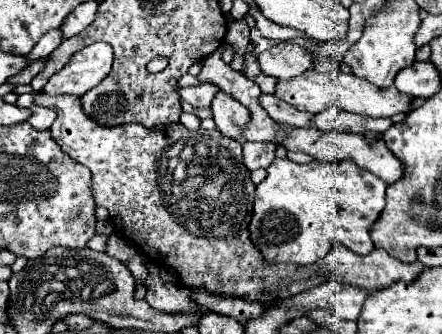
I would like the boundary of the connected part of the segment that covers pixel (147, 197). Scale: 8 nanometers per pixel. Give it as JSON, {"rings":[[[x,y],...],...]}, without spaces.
{"rings":[[[36,93],[34,99],[58,111],[50,127],[52,137],[66,155],[92,171],[94,201],[108,209],[110,221],[118,233],[136,243],[152,263],[176,271],[180,283],[188,289],[208,289],[220,297],[238,297],[272,305],[278,301],[278,295],[274,289],[266,287],[280,285],[284,289],[294,279],[328,275],[330,281],[342,287],[352,285],[364,291],[376,291],[396,281],[408,283],[424,269],[420,261],[408,265],[382,249],[356,255],[342,243],[334,243],[318,265],[264,263],[248,231],[254,205],[254,183],[250,181],[250,171],[242,163],[242,145],[238,141],[226,139],[220,131],[192,131],[182,123],[170,123],[163,129],[144,127],[140,123],[106,127],[84,113],[76,95],[50,97],[46,93]]]}

